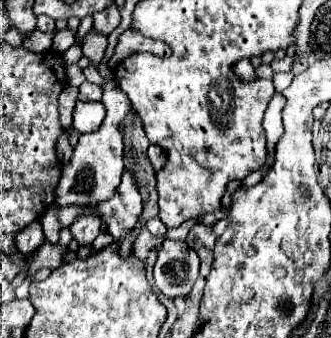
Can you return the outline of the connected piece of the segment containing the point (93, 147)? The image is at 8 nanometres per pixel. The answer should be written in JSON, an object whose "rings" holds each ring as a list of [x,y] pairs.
{"rings":[[[114,79],[106,80],[102,88],[101,102],[106,109],[105,121],[101,123],[101,127],[97,131],[79,135],[71,161],[63,165],[61,181],[59,181],[55,195],[87,195],[87,199],[101,201],[101,199],[109,199],[113,195],[113,191],[117,189],[117,185],[121,183],[121,173],[125,167],[123,165],[125,143],[123,143],[119,123],[131,111],[131,103],[129,103],[129,97],[121,91],[121,87]]]}

